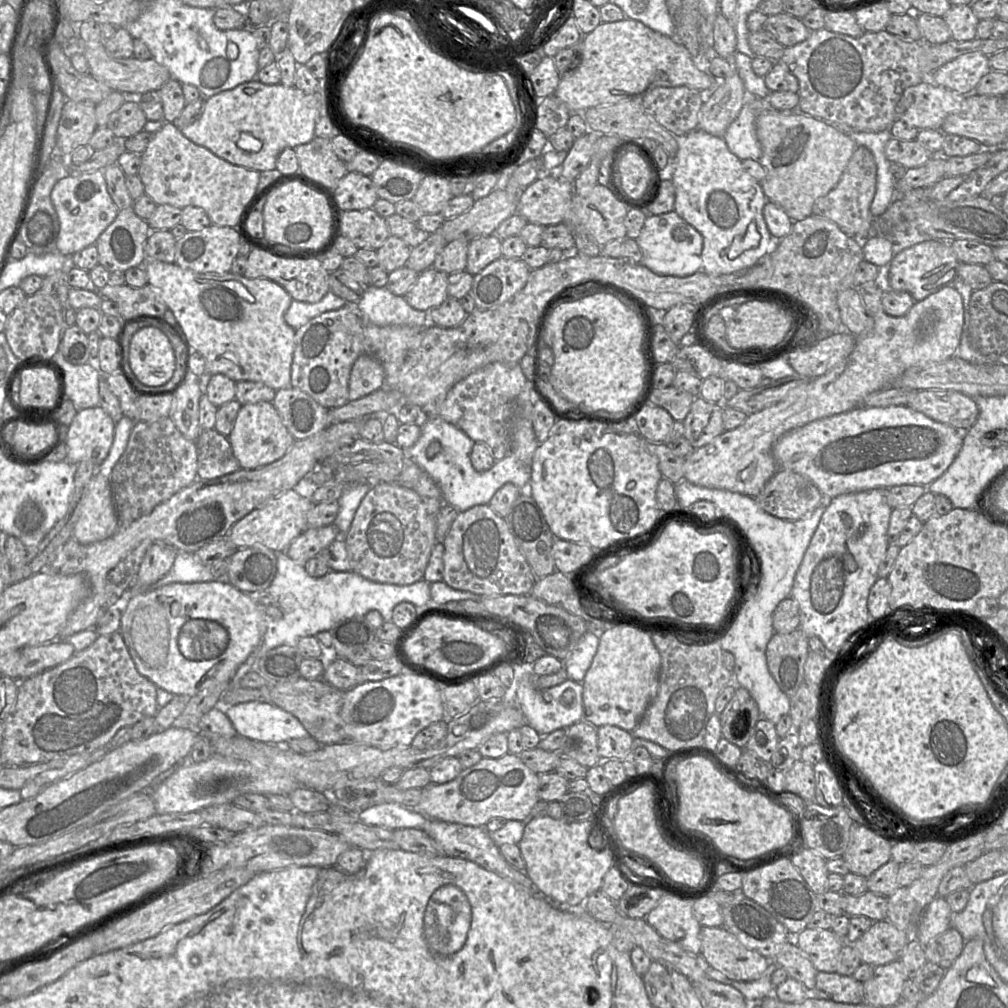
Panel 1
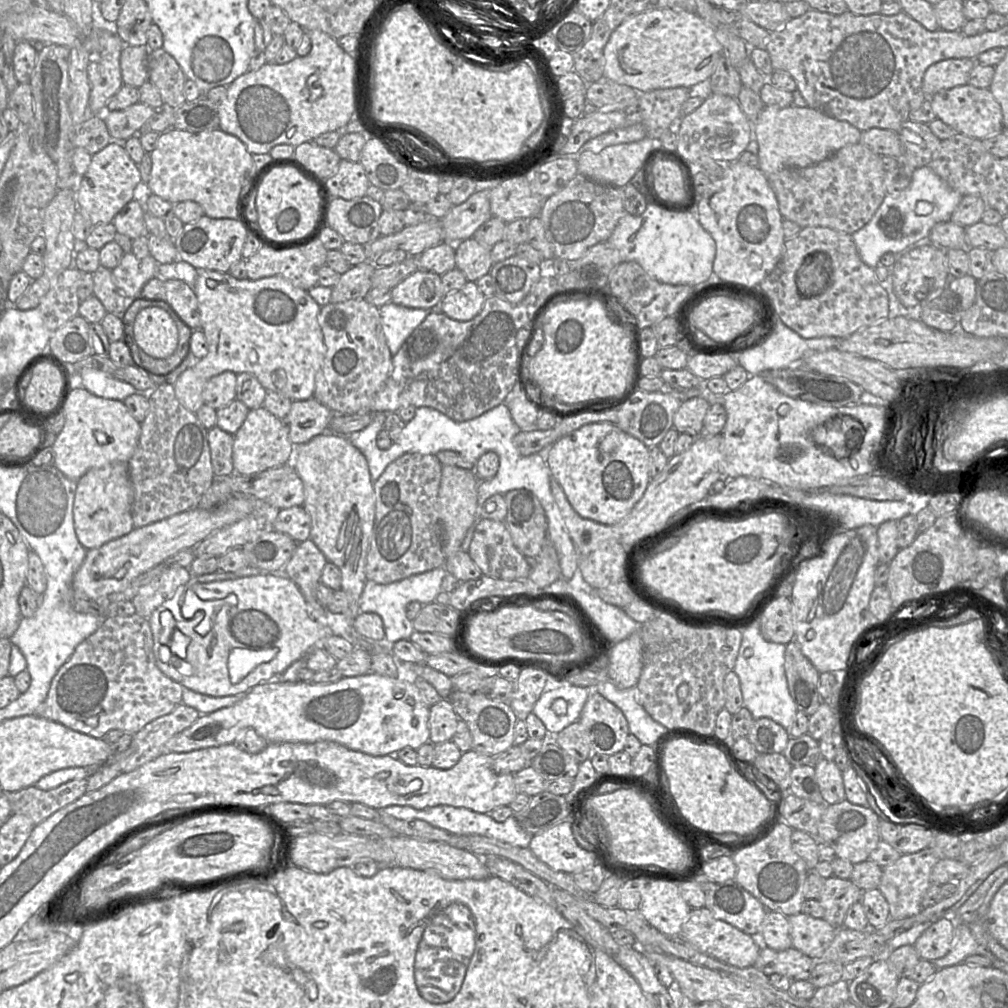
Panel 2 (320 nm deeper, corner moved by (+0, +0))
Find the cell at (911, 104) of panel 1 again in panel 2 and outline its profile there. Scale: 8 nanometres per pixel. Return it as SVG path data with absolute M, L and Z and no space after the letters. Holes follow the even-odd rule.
M965 84L940 91L929 99L936 118L952 127L957 133L984 139L1003 130L1002 109L989 88L977 88Z

